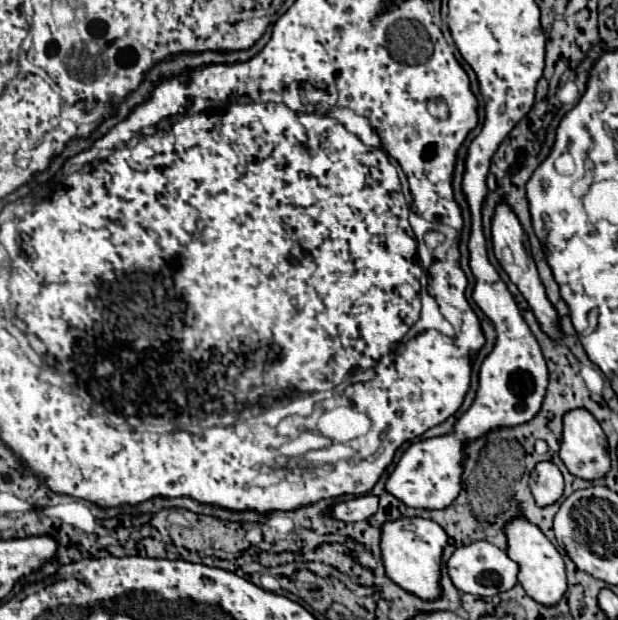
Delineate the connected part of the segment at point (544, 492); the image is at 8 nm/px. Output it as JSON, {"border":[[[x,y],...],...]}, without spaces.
{"border":[[[549,460],[537,462],[537,466],[533,468],[533,472],[529,476],[529,488],[531,488],[531,492],[535,496],[535,502],[539,506],[553,504],[563,494],[561,470]]]}

